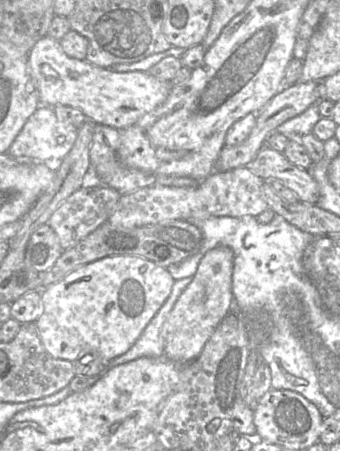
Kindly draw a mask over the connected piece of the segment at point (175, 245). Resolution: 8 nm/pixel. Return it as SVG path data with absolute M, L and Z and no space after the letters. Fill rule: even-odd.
M164 220L136 228L122 228L104 222L76 245L62 251L55 264L40 274L40 289L46 288L69 274L74 269L110 256L140 256L167 268L198 253L203 242L203 235L195 224L183 220Z

